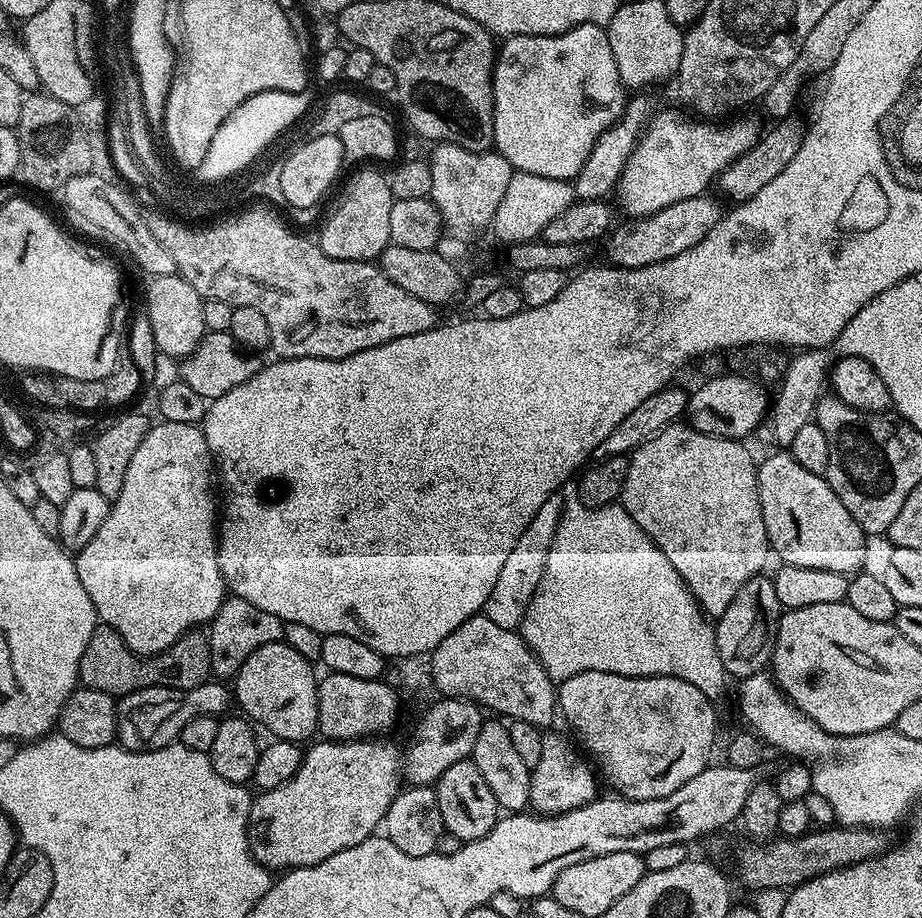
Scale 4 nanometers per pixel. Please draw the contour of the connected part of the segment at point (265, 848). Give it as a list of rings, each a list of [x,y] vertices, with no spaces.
[[[392,738],[321,739],[321,744],[304,752],[304,761],[290,782],[263,789],[253,799],[248,819],[248,841],[257,862],[269,870],[314,866],[330,858],[330,854],[338,854],[338,850],[358,846],[358,842],[377,835],[386,810],[390,810],[390,802],[402,790],[402,748],[388,739]]]

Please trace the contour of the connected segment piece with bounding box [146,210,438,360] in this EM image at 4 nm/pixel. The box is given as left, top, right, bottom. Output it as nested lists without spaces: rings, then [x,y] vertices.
[[[153,211],[146,216],[150,234],[154,234],[154,238],[158,238],[158,242],[162,242],[162,246],[166,246],[166,251],[174,257],[178,275],[190,282],[190,286],[194,286],[205,300],[226,302],[233,308],[250,306],[258,310],[270,326],[270,348],[276,351],[277,357],[337,360],[382,346],[394,338],[422,334],[438,323],[437,309],[433,305],[422,302],[422,298],[414,298],[414,294],[406,294],[406,290],[390,282],[375,263],[330,258],[322,254],[315,239],[307,240],[291,232],[278,217],[268,212],[244,212],[241,216],[232,214],[221,224],[212,222],[207,226],[189,226],[179,219]]]

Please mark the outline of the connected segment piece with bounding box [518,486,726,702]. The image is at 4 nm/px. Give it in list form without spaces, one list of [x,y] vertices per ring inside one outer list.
[[[572,486],[565,487],[562,495],[565,499],[564,510],[557,527],[557,533],[554,534],[553,542],[550,543],[541,584],[538,586],[531,602],[529,602],[524,620],[518,627],[520,635],[528,643],[533,654],[540,659],[549,678],[553,682],[559,682],[570,678],[574,674],[582,674],[586,670],[602,670],[603,672],[622,674],[623,676],[673,676],[674,678],[682,678],[682,682],[690,682],[694,686],[698,686],[698,690],[702,690],[702,694],[706,694],[708,700],[719,701],[719,696],[724,692],[726,673],[722,666],[722,658],[718,654],[716,629],[713,621],[701,612],[700,606],[690,594],[686,582],[682,582],[678,570],[674,570],[674,566],[670,566],[670,558],[666,558],[666,554],[662,554],[659,546],[638,526],[638,522],[634,522],[634,518],[630,518],[630,514],[624,508],[623,503],[607,504],[601,508],[587,508],[580,501],[577,489]]]

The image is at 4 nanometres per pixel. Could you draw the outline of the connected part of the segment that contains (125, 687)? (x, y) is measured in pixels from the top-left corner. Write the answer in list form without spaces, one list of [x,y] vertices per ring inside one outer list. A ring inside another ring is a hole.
[[[97,626],[86,651],[82,653],[79,683],[86,688],[102,690],[114,698],[143,688],[183,688],[185,690],[209,683],[212,676],[210,646],[203,631],[187,632],[174,646],[156,656],[138,656],[126,646],[124,639],[112,628]]]

